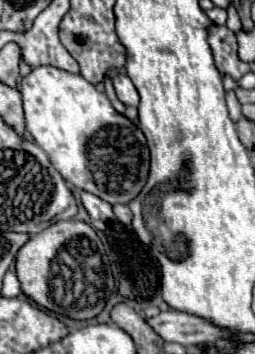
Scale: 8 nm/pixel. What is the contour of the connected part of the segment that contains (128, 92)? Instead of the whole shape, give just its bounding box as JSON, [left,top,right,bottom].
[113,72,139,106]

